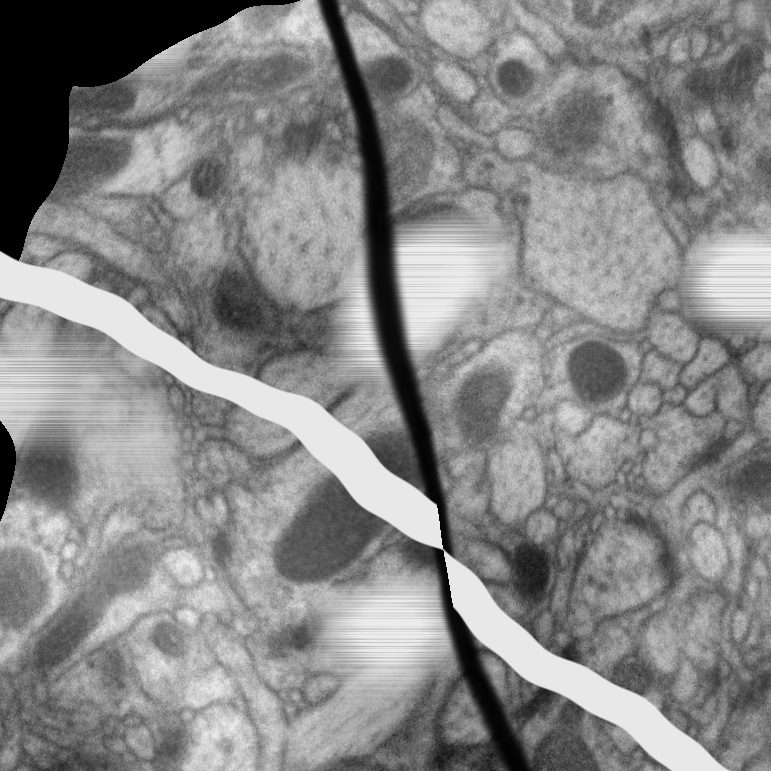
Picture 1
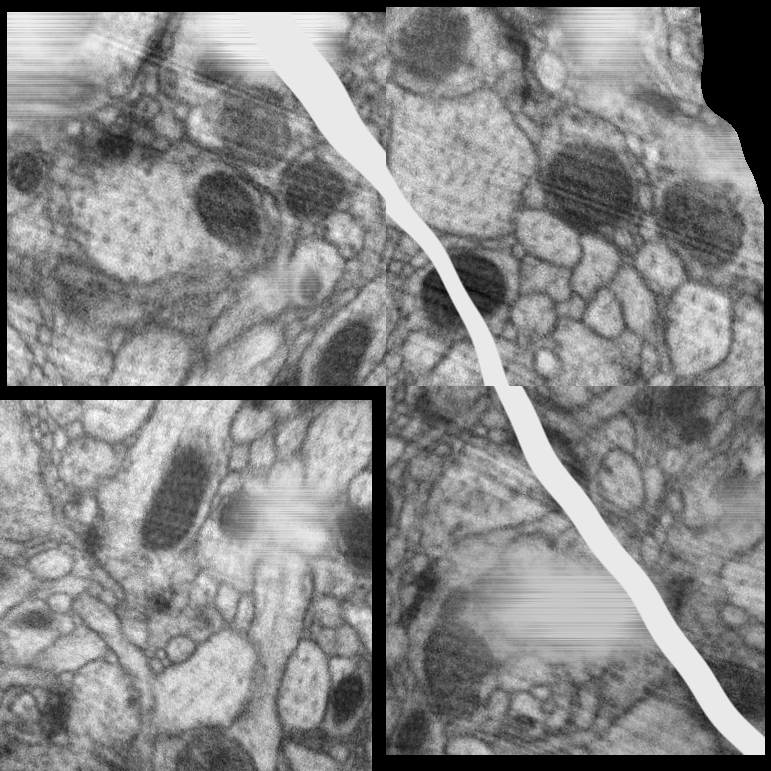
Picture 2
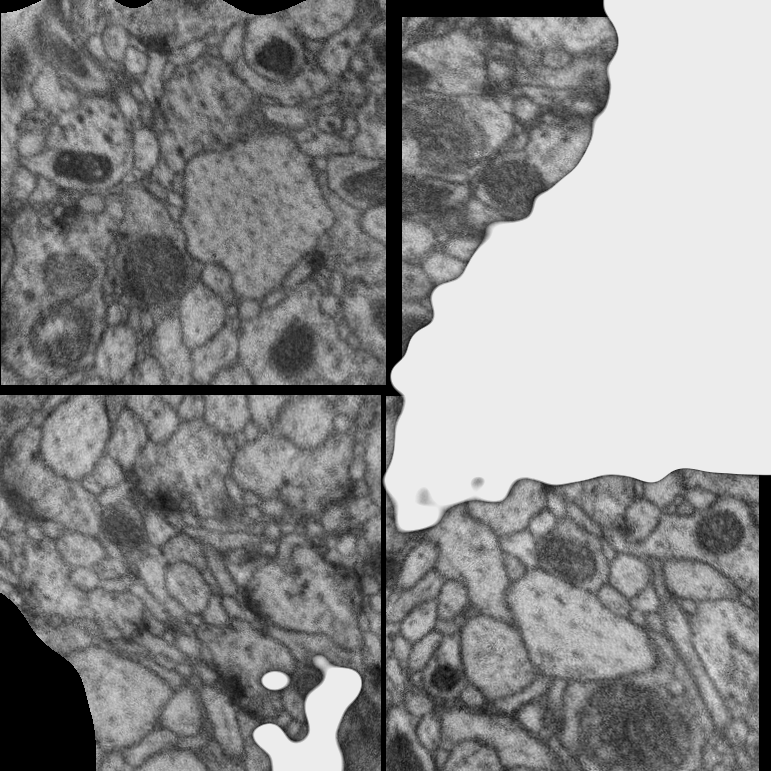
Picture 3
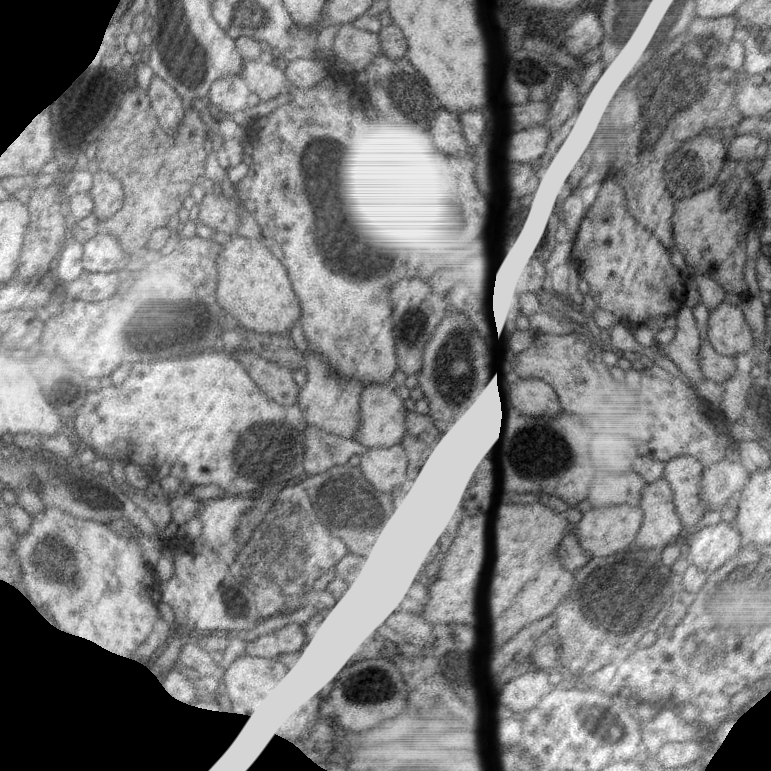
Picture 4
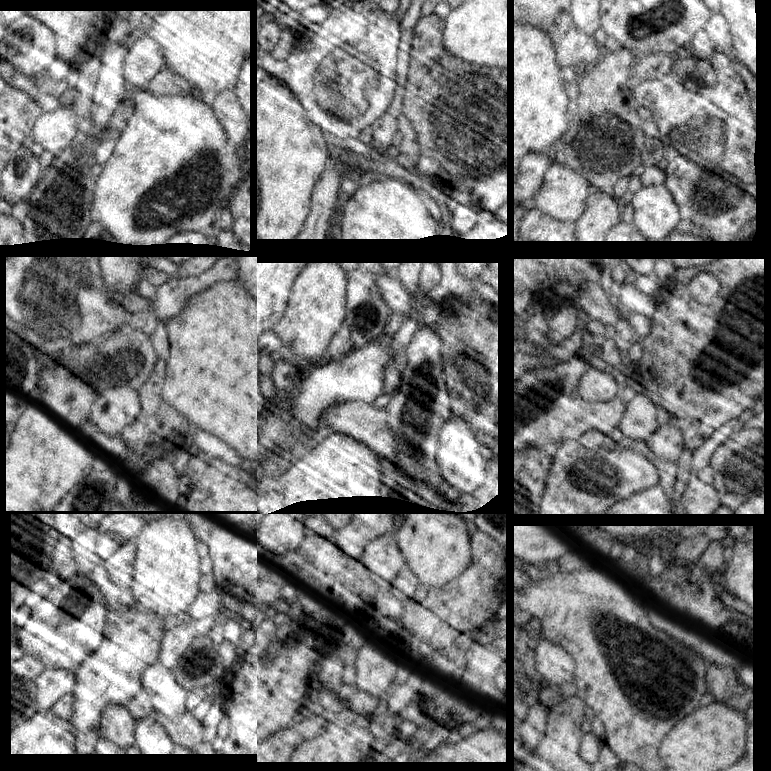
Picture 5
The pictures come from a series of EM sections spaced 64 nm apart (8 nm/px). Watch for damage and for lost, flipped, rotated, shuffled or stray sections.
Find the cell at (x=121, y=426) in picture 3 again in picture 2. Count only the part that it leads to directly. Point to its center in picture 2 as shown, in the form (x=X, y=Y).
(x=639, y=306)

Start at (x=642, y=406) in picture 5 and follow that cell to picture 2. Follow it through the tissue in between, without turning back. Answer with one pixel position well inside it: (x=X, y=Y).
(x=69, y=585)

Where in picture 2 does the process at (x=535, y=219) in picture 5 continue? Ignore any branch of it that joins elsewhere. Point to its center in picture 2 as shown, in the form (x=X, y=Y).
(x=537, y=277)

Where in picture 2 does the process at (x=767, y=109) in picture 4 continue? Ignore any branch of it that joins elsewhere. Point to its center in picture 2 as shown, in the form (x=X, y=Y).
(x=520, y=672)

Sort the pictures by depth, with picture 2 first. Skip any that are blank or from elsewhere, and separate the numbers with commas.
2, 1, 4, 3, 5

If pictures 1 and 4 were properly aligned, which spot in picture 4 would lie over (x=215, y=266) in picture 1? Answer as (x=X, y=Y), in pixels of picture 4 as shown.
(x=122, y=338)

